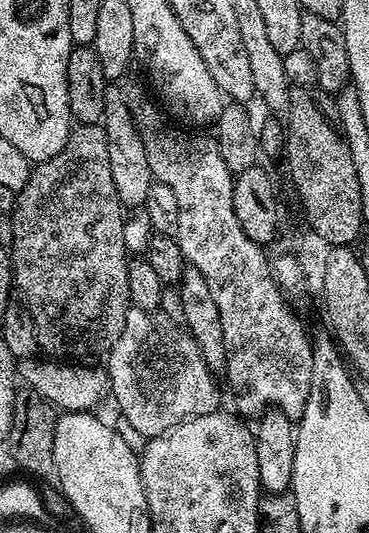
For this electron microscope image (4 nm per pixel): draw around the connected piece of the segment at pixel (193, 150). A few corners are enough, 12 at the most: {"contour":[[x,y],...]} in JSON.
{"contour":[[135,84],[149,170],[184,261],[209,282],[238,415],[293,422],[312,337],[241,230],[214,135],[167,124]]}

